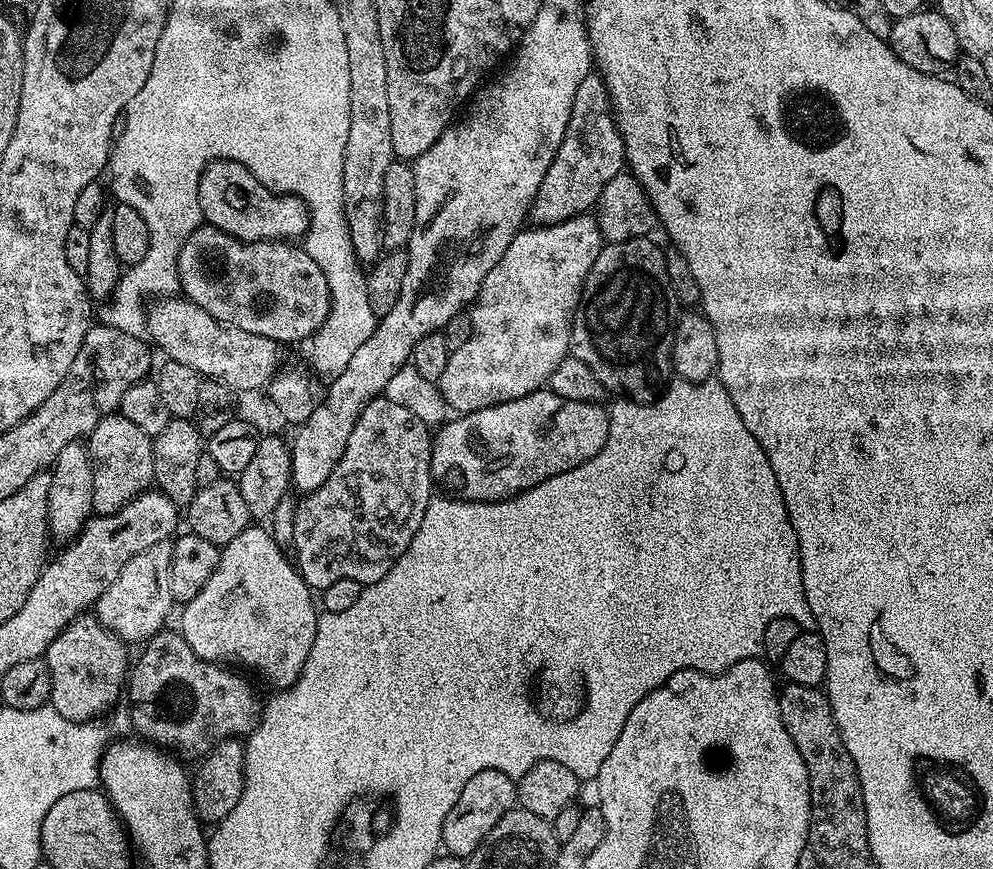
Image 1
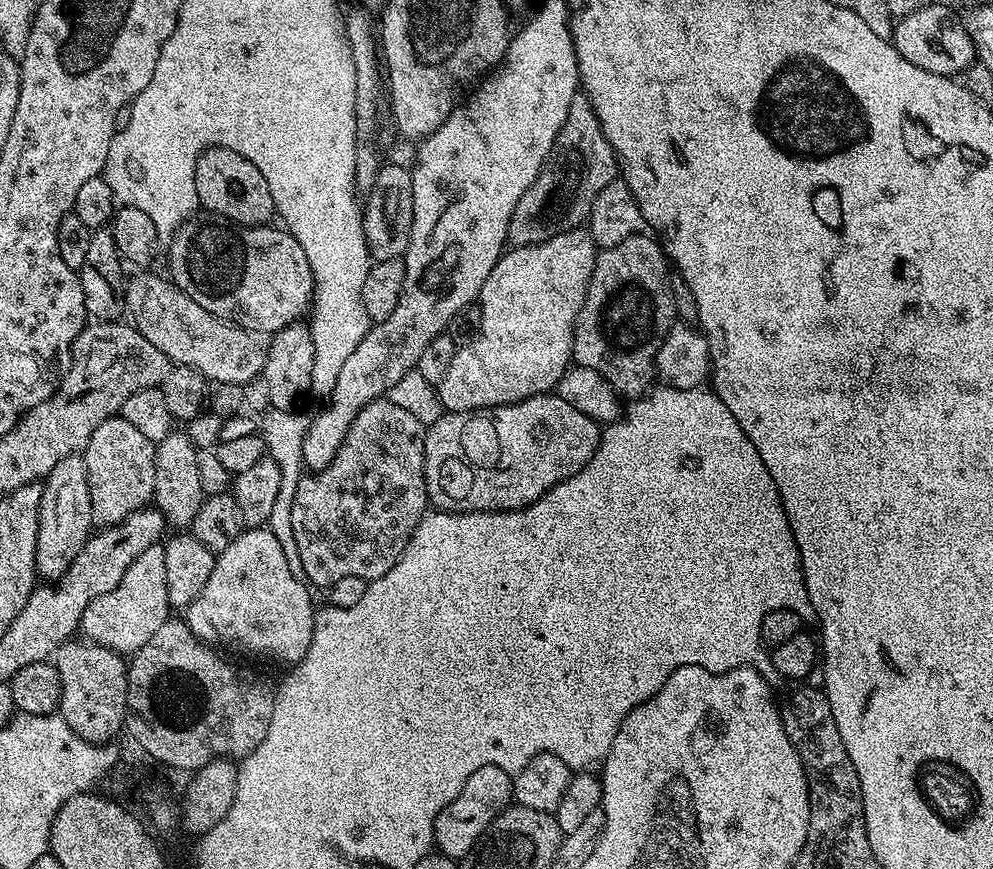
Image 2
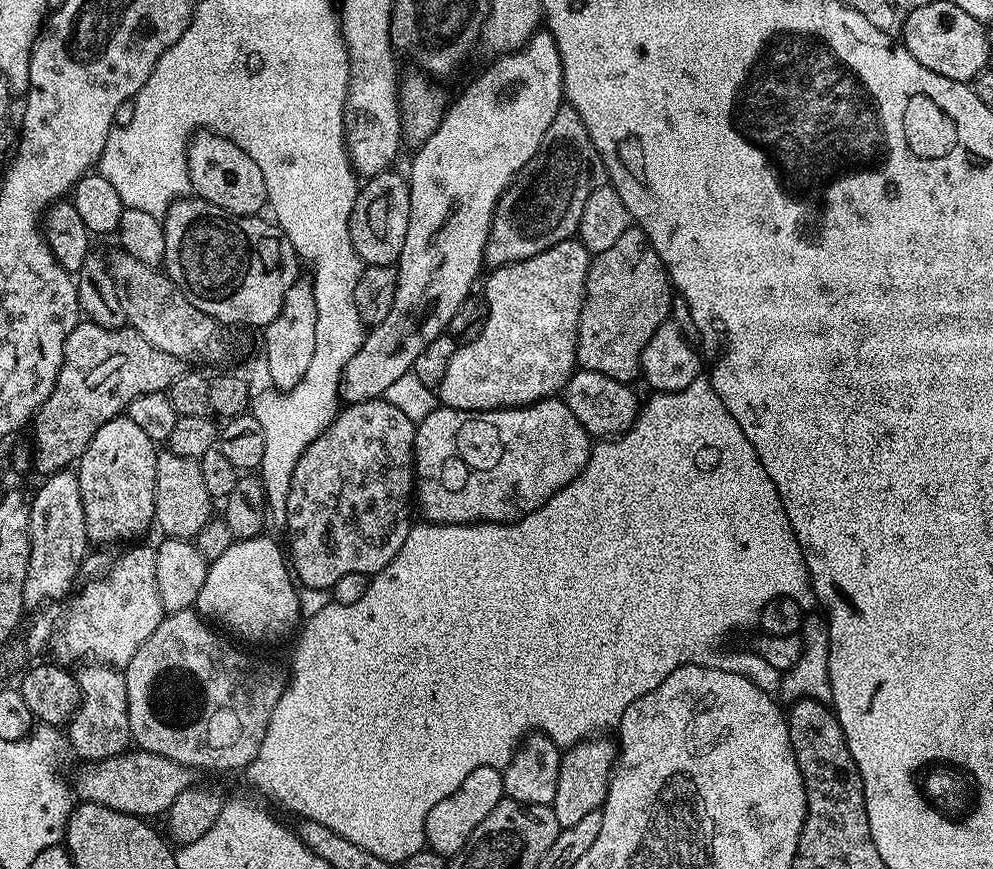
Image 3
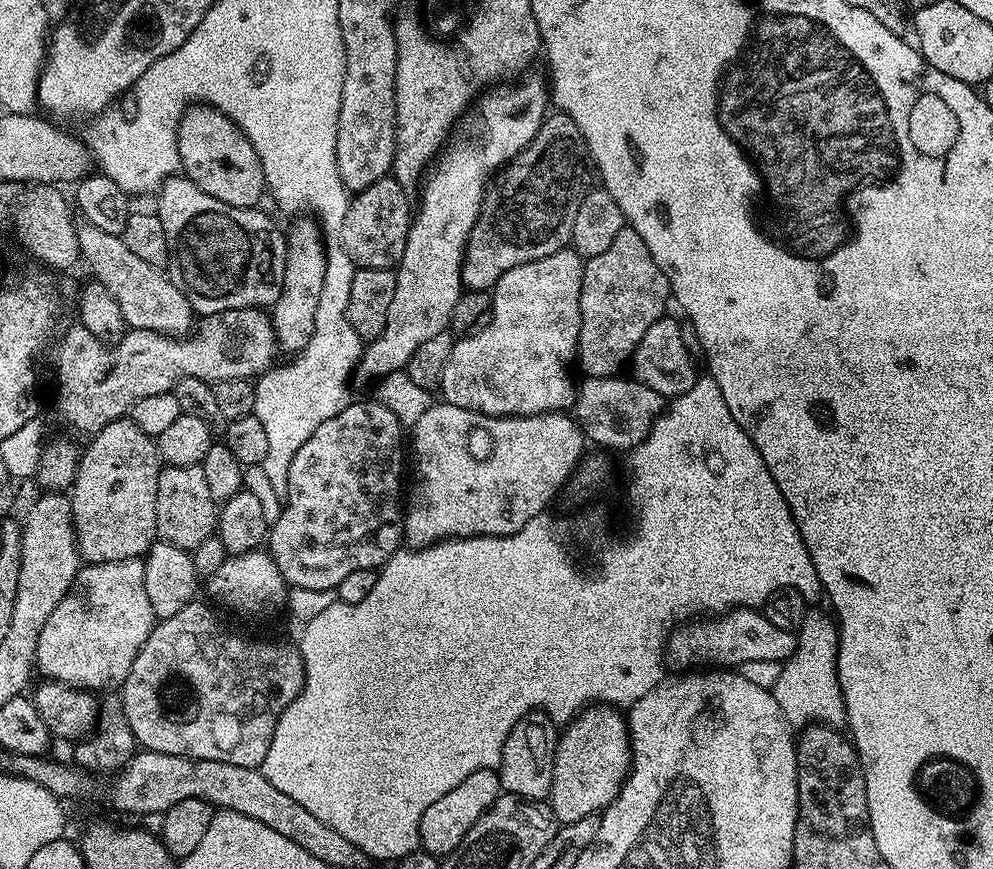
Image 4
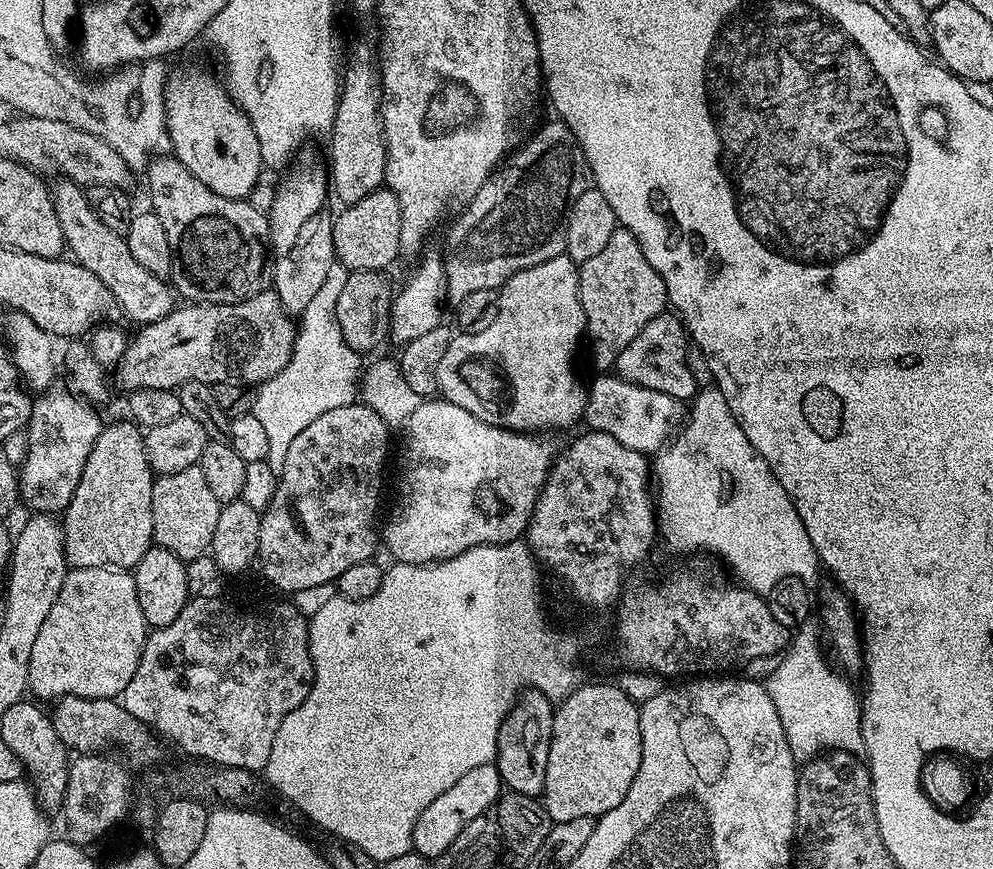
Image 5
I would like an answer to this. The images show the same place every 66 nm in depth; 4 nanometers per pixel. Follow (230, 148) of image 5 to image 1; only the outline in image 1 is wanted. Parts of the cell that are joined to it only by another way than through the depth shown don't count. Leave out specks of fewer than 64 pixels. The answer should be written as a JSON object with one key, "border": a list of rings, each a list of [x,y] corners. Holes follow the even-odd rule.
{"border":[[[215,160],[206,166],[198,182],[200,215],[236,240],[295,241],[308,230],[308,208],[297,196],[272,192],[246,166],[233,160]]]}

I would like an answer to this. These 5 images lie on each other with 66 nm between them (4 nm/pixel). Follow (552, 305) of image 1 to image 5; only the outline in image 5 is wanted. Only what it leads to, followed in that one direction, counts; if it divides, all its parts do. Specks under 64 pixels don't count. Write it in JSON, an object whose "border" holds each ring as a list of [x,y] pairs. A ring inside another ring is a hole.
{"border":[[[567,254],[555,256],[538,266],[530,266],[514,274],[499,289],[496,317],[486,330],[477,333],[461,331],[453,335],[442,363],[438,365],[439,395],[445,400],[470,410],[474,418],[482,418],[490,426],[509,428],[512,432],[544,434],[547,428],[568,428],[584,414],[588,401],[585,381],[576,377],[572,359],[585,335],[584,311],[580,301],[580,270]]]}

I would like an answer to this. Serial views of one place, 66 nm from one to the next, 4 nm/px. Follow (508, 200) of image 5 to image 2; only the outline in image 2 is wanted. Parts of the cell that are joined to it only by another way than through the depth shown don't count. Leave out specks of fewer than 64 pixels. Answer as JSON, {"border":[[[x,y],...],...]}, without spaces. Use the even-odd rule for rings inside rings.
{"border":[[[578,94],[570,102],[566,122],[562,122],[562,130],[558,130],[540,173],[518,198],[518,206],[514,206],[508,227],[509,241],[521,248],[581,227],[594,206],[594,198],[617,176],[616,155],[598,122],[598,114],[594,114],[587,95]]]}

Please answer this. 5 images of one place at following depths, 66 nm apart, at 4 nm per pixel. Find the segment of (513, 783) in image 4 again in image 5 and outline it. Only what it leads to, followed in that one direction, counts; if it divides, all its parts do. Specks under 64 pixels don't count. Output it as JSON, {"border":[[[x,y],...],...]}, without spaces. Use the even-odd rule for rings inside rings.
{"border":[[[529,688],[517,695],[498,730],[498,746],[494,750],[494,763],[501,785],[509,792],[539,797],[546,786],[546,762],[550,758],[550,742],[554,730],[553,701],[538,690]]]}

